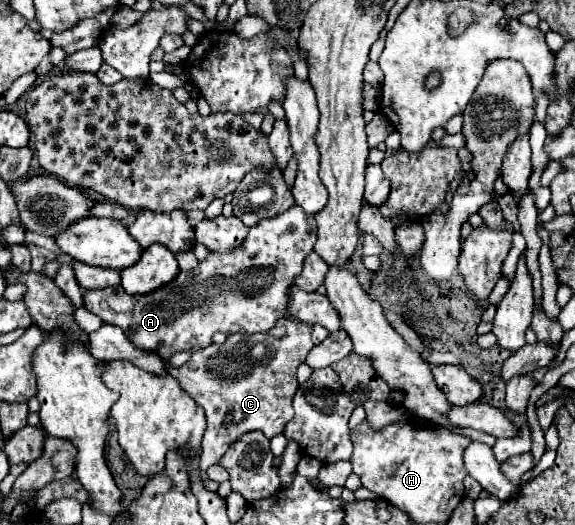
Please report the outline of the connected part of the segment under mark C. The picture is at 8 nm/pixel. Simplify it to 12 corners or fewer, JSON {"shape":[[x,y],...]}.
{"shape":[[312,326],[228,336],[168,372],[204,408],[206,478],[236,436],[280,434]]}

